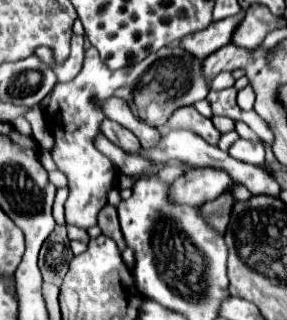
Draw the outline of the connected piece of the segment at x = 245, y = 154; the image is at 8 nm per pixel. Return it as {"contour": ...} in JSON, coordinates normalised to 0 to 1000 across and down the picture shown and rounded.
{"contour":[[[833,434],[798,459],[798,484],[854,503],[854,509],[882,509],[882,516],[909,516],[916,509],[916,466],[902,447],[861,441],[861,434]]]}

